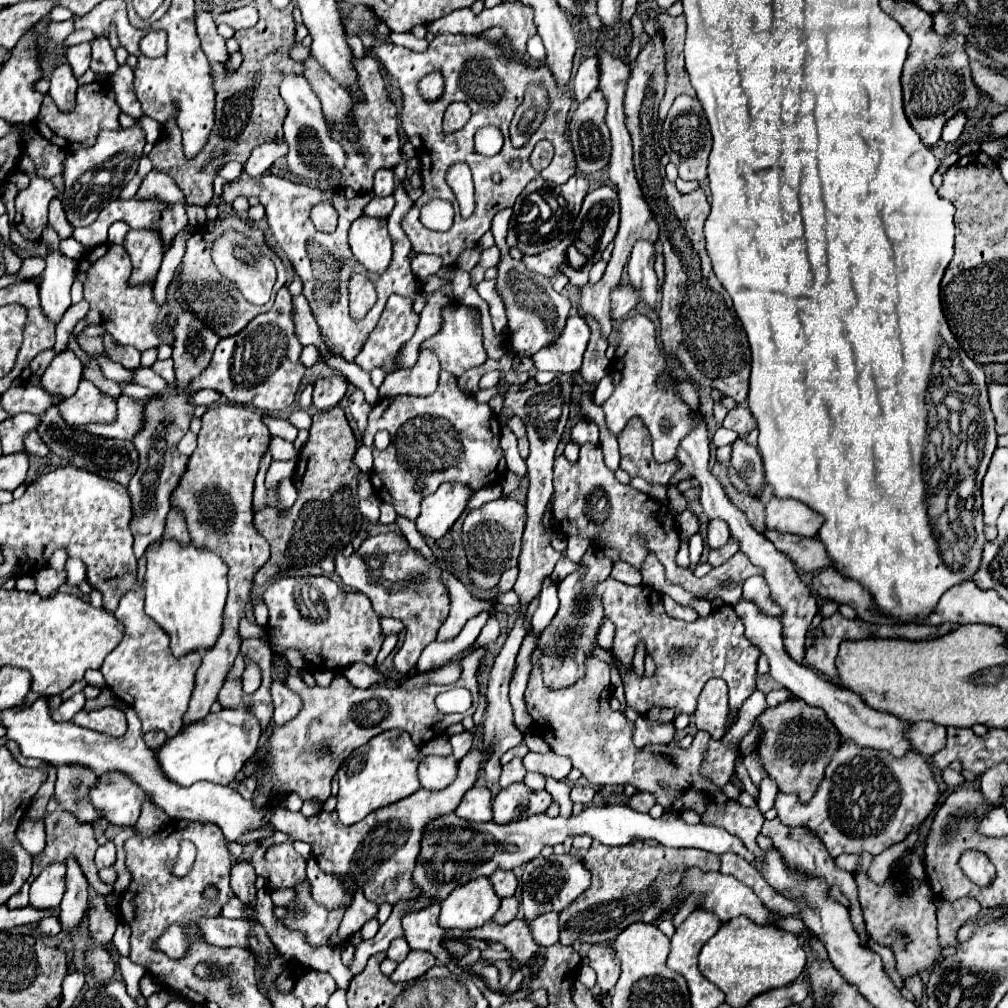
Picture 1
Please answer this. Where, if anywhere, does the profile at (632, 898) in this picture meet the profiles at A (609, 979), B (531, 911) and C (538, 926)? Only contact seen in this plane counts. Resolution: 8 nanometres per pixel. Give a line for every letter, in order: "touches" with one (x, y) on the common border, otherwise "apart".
A: touches (600, 943)
B: touches (585, 890)
C: touches (559, 922)

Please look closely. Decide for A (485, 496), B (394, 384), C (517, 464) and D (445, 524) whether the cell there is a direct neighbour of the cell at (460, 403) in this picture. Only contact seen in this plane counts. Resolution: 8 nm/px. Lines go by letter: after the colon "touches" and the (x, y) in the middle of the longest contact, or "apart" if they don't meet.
A: touches (486, 484)
B: touches (415, 395)
C: touches (504, 458)
D: touches (437, 488)

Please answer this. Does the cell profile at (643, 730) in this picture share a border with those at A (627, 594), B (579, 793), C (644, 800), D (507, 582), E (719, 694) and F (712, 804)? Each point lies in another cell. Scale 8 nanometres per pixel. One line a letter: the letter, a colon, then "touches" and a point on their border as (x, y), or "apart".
A: touches (654, 719)
B: apart
C: apart
D: apart
E: apart
F: touches (648, 743)

